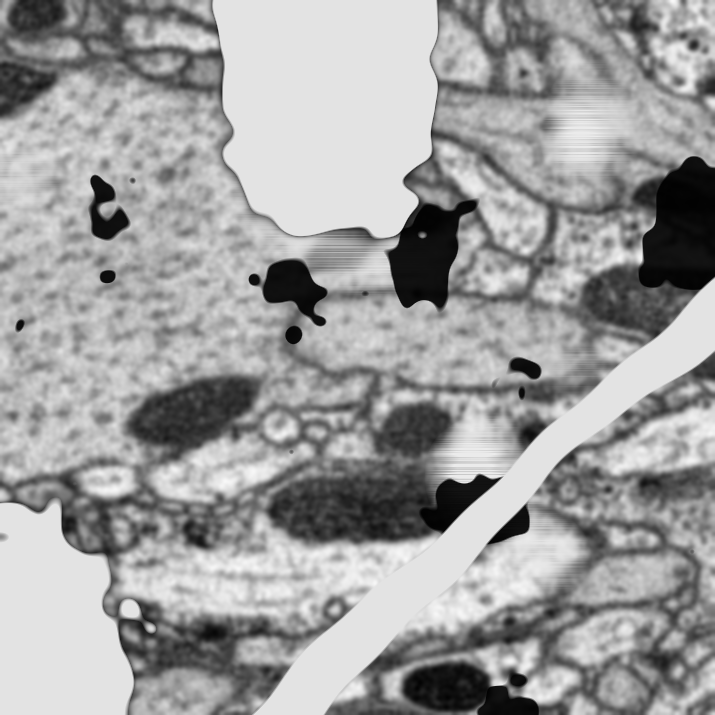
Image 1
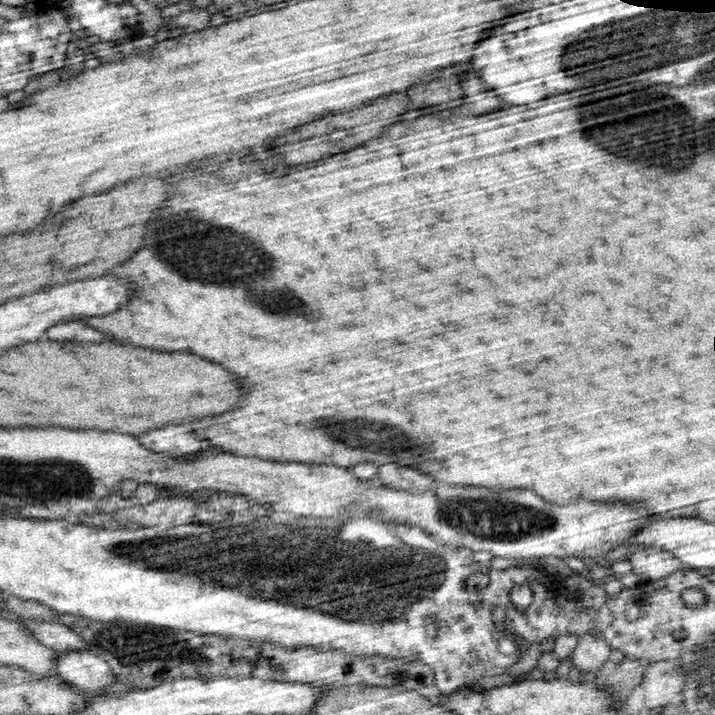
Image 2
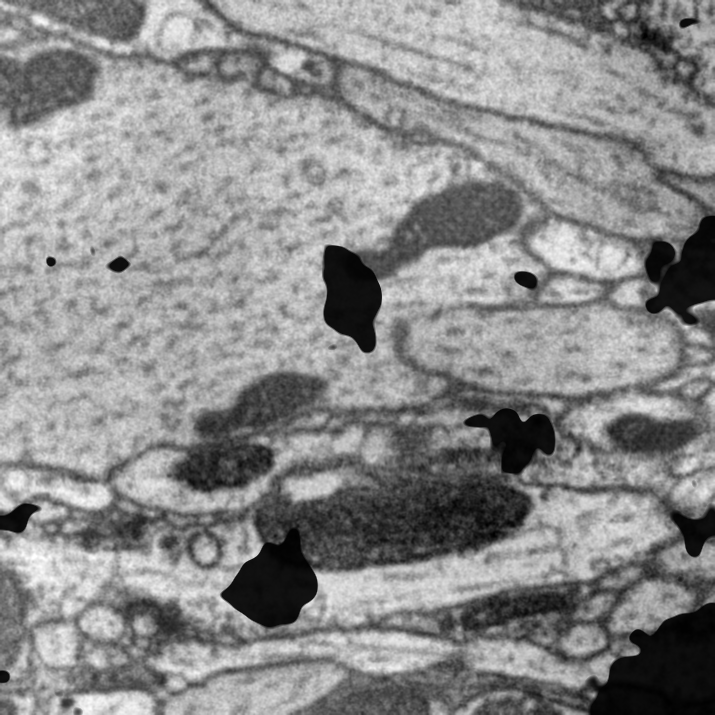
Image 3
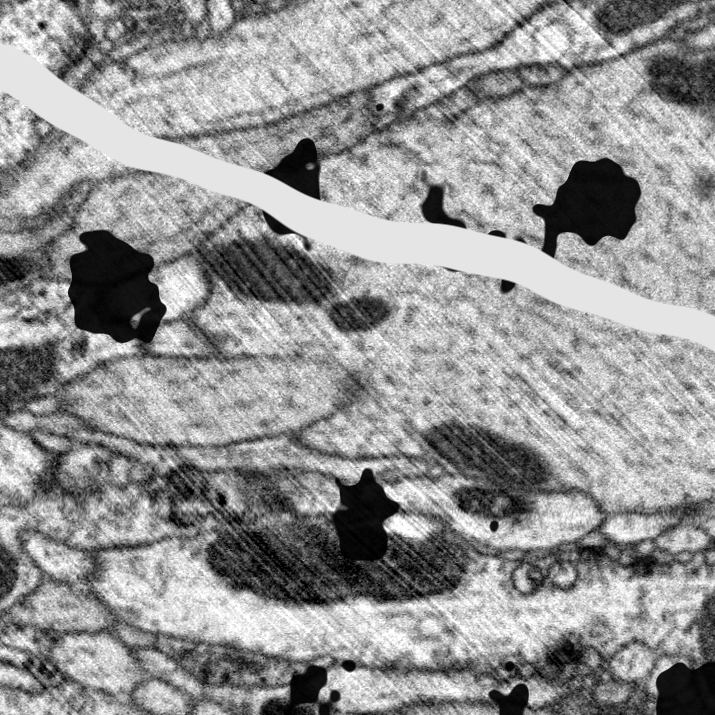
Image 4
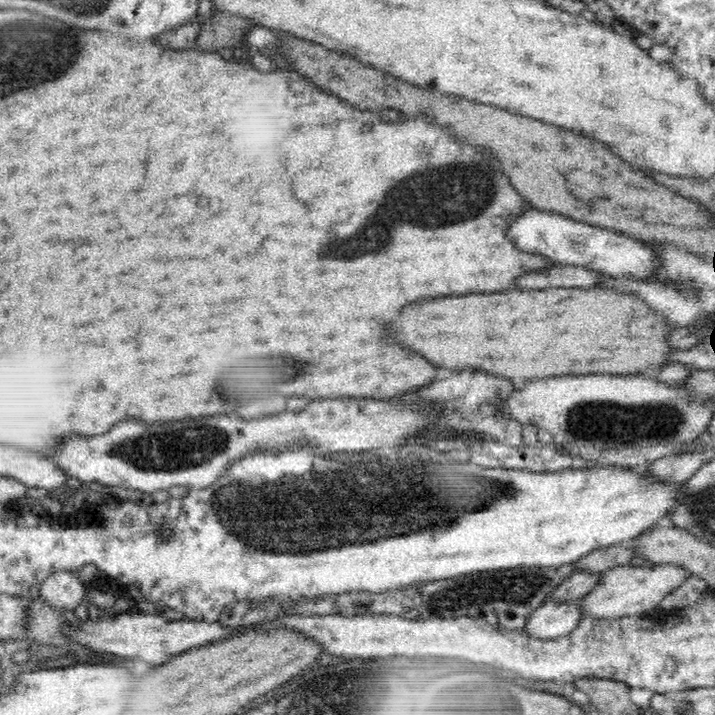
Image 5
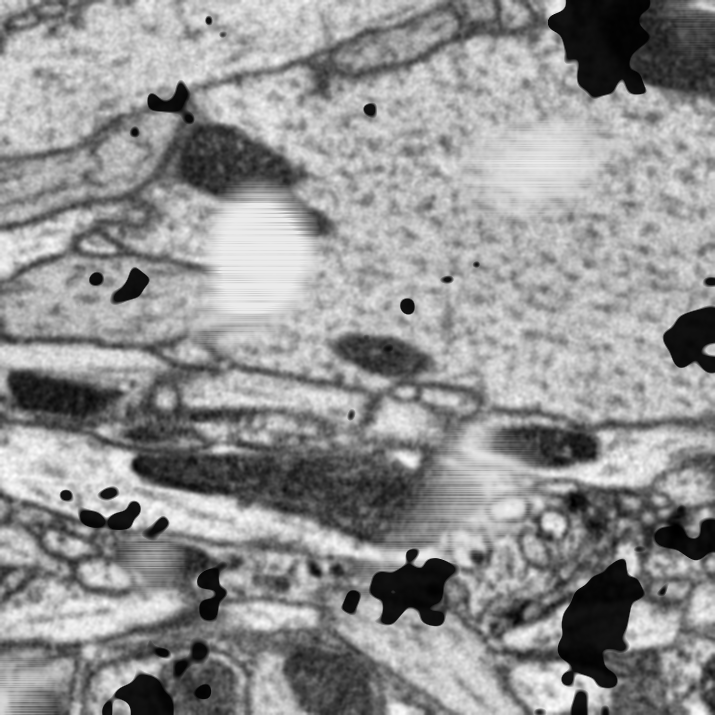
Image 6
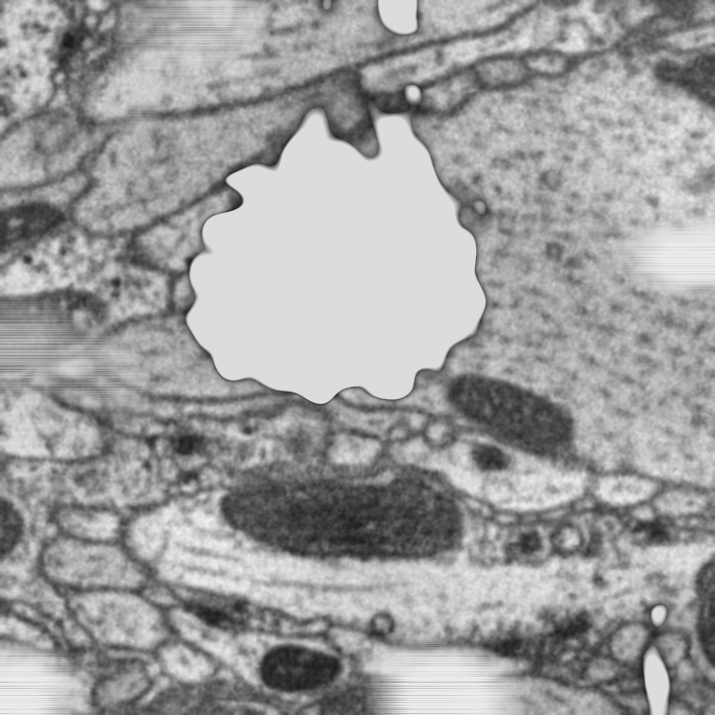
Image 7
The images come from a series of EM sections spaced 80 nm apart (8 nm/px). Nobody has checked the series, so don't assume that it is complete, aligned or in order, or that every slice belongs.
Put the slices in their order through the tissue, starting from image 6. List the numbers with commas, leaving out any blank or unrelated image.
6, 2, 5, 3, 4, 7, 1

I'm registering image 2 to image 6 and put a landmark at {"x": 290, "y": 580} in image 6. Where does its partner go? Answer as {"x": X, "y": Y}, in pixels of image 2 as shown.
{"x": 257, "y": 660}

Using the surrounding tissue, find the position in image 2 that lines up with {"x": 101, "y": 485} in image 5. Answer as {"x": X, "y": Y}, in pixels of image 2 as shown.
{"x": 556, "y": 558}

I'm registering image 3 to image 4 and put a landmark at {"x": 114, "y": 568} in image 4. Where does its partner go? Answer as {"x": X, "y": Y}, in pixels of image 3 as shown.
{"x": 612, "y": 519}

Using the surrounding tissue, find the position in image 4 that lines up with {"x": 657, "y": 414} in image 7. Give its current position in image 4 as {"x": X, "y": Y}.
{"x": 652, "y": 455}

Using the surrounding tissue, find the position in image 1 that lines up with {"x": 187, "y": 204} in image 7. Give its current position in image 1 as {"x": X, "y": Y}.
{"x": 528, "y": 191}

